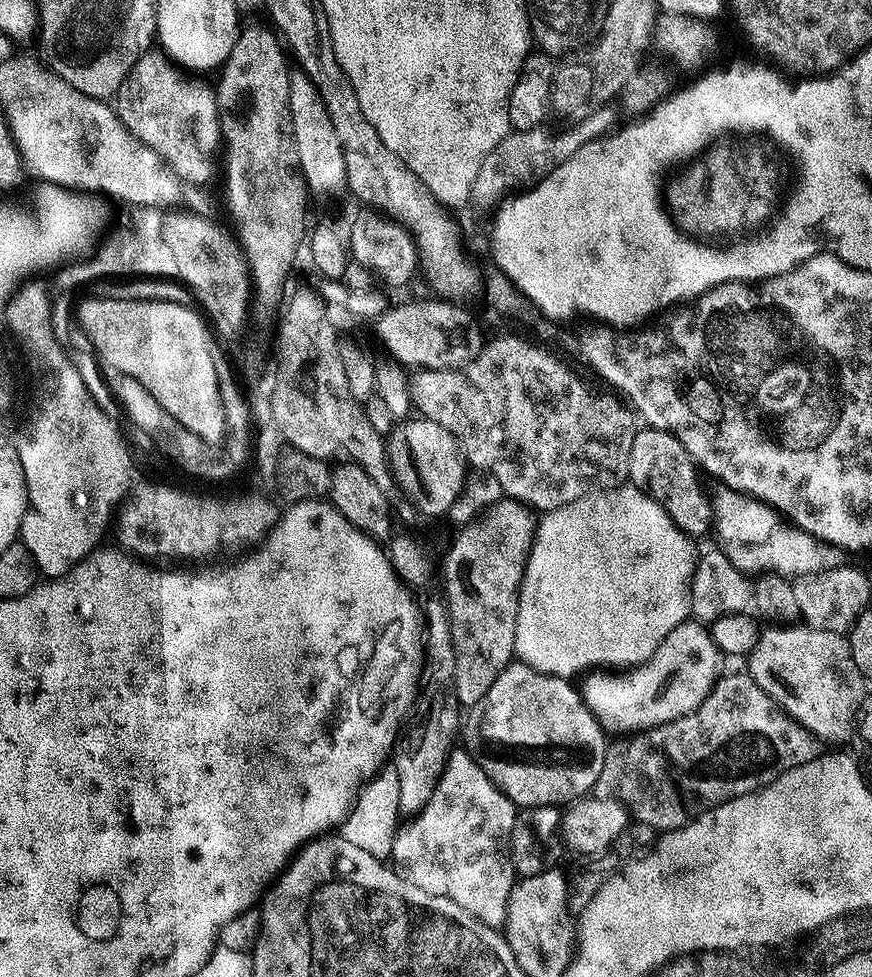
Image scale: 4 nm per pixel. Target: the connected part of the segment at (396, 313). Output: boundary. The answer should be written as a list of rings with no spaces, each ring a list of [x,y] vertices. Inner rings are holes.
[[[442,298],[431,299],[389,307],[377,319],[378,334],[389,351],[387,353],[403,366],[428,369],[463,367],[471,359],[468,357],[468,338],[464,338],[462,332],[466,326],[462,326],[460,318],[469,309]]]

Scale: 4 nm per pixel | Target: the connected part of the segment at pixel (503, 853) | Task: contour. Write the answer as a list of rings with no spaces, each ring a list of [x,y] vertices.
[[[467,750],[453,751],[430,802],[397,833],[391,859],[426,894],[450,898],[486,927],[499,929],[514,883],[508,839],[518,823],[516,812],[517,805],[497,790]]]

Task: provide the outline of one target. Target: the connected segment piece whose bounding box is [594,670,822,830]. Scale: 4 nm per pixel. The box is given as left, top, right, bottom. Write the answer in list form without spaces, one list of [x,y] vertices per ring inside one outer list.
[[[744,670],[733,676],[721,675],[712,693],[690,714],[659,724],[631,738],[617,740],[620,740],[617,744],[609,743],[604,749],[602,774],[598,774],[595,795],[618,801],[624,805],[633,821],[648,824],[657,830],[684,828],[689,820],[701,812],[735,796],[757,792],[786,770],[802,766],[822,752],[820,737],[788,715]]]

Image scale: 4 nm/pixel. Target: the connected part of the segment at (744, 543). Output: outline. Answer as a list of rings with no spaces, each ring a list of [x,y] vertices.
[[[717,487],[716,493],[711,493],[711,527],[716,530],[715,543],[720,551],[738,566],[745,574],[771,574],[781,578],[799,578],[801,576],[815,576],[818,572],[829,572],[831,568],[841,567],[841,549],[825,544],[809,532],[803,532],[791,522],[786,522],[785,517],[776,509],[764,503],[763,500],[750,498],[747,492],[736,492],[732,488]]]

